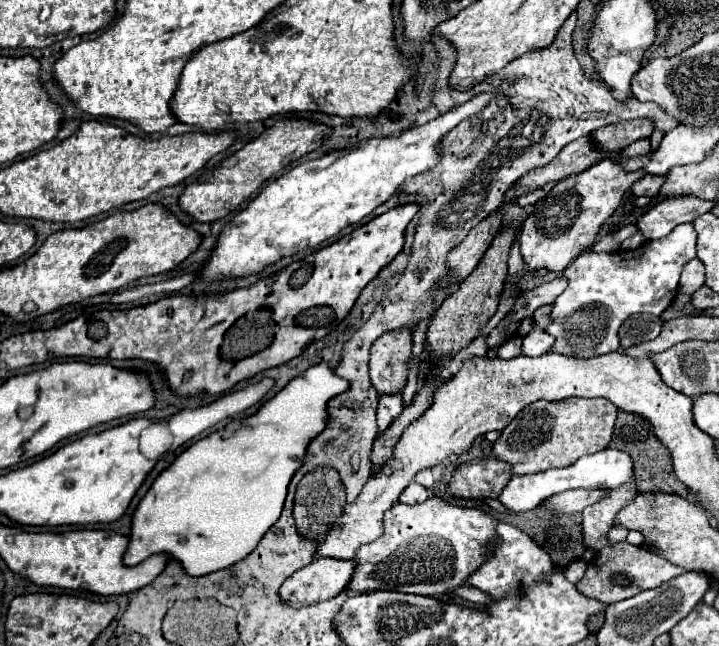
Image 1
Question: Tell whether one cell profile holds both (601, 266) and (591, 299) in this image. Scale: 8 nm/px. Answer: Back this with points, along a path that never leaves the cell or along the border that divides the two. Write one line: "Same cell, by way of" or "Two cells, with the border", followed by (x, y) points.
Same cell, by way of (582, 292)

